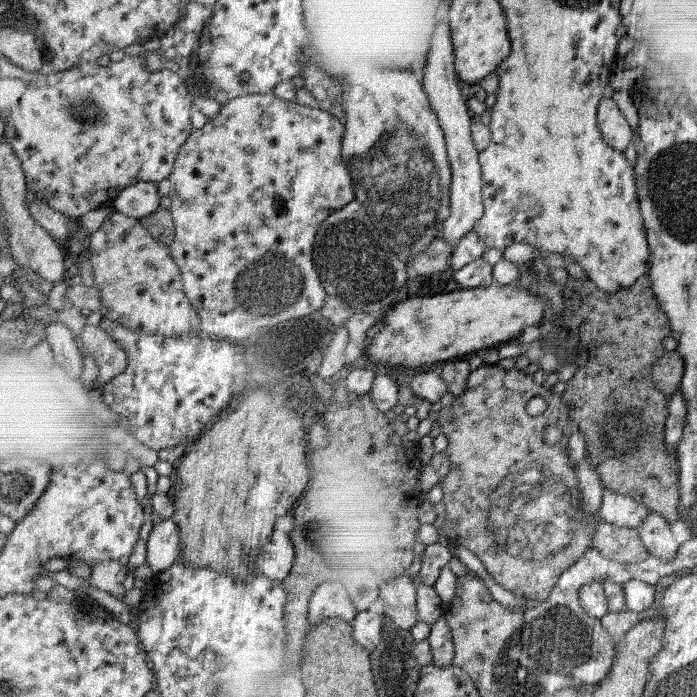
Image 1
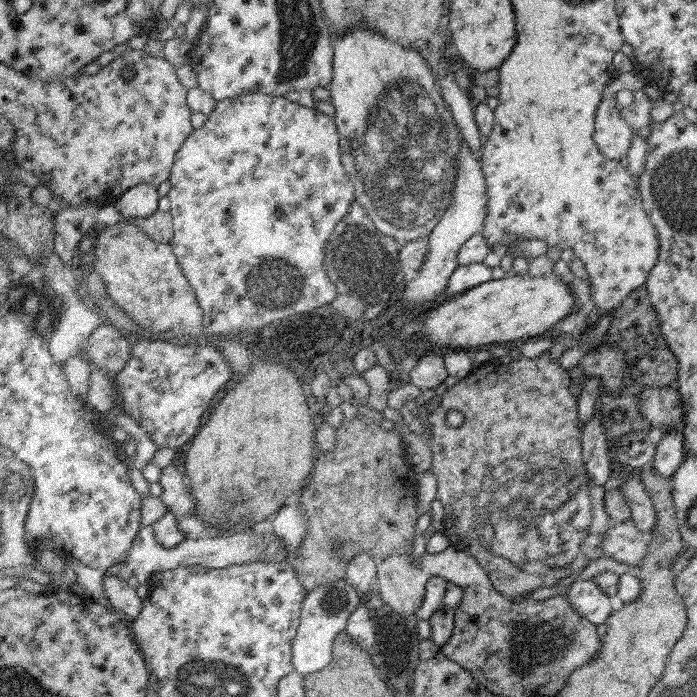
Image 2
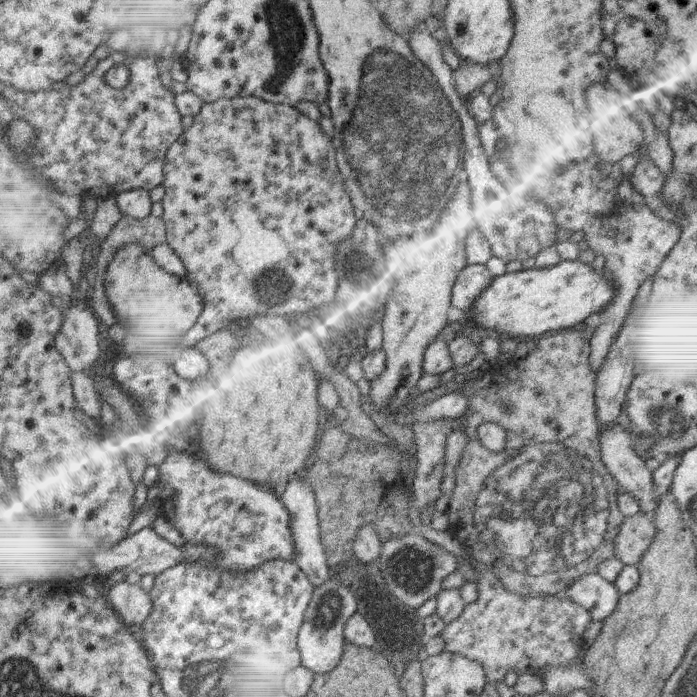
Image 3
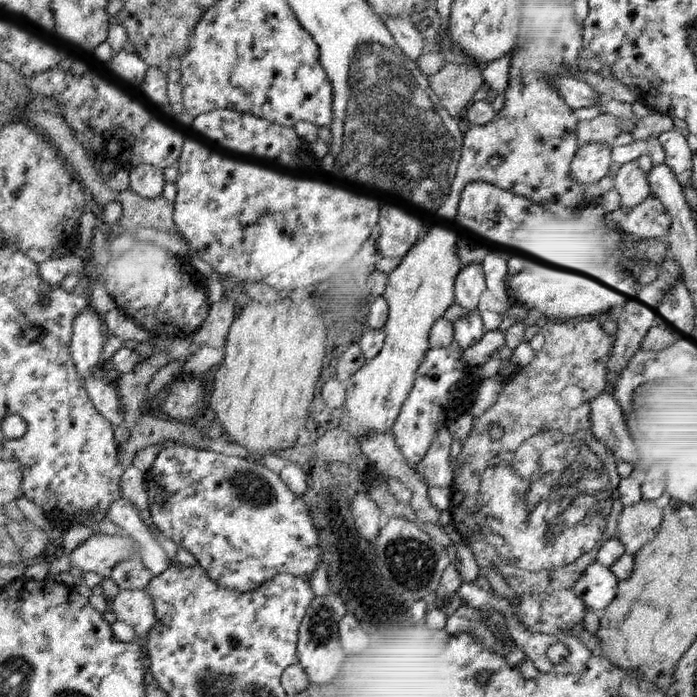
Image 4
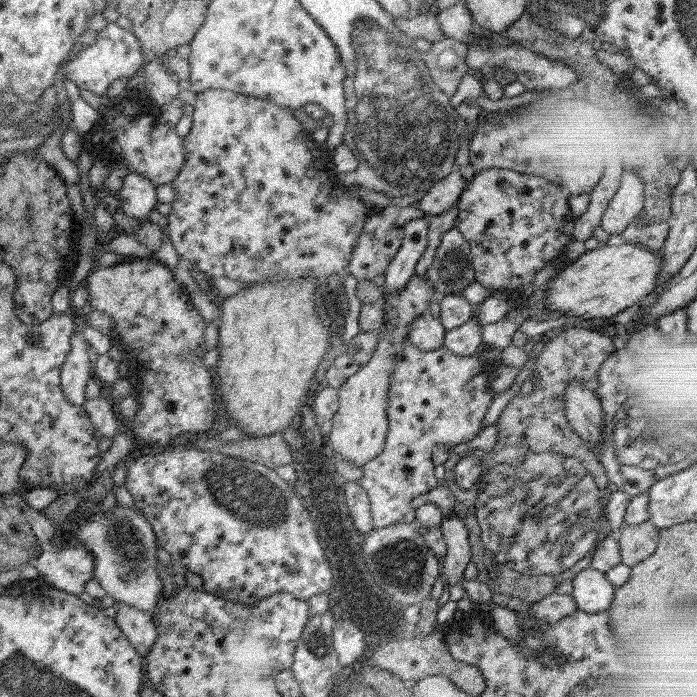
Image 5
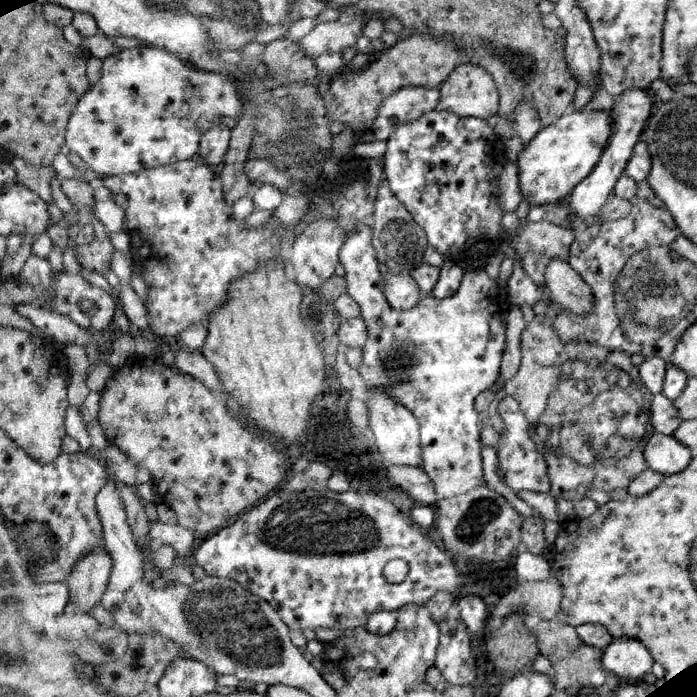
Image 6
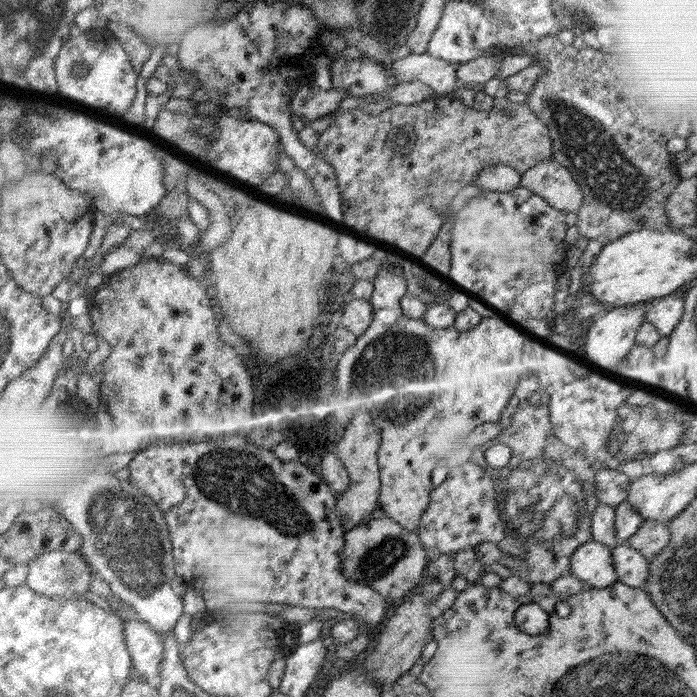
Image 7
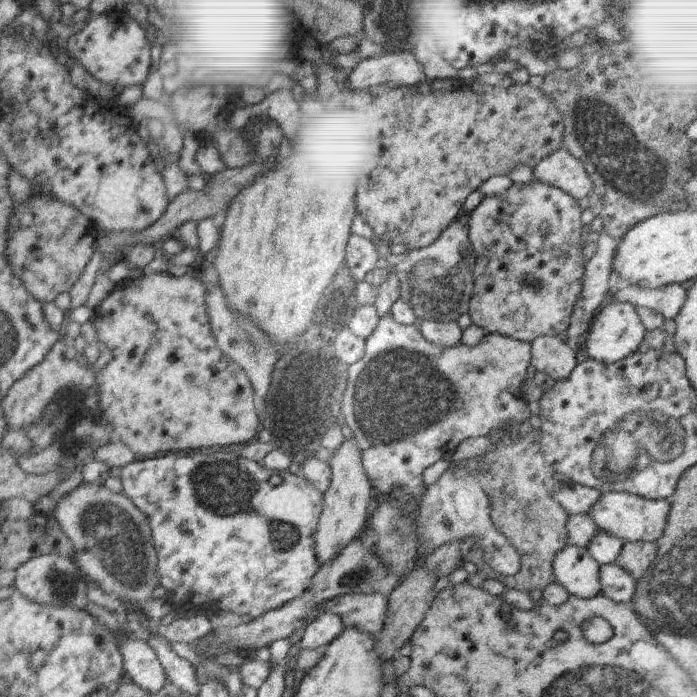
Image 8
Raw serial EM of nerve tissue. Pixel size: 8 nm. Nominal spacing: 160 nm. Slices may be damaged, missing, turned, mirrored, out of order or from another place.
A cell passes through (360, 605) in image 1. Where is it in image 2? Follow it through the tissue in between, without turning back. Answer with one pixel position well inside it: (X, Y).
(362, 571)

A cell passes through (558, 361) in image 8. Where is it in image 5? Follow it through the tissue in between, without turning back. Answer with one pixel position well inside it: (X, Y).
(585, 414)

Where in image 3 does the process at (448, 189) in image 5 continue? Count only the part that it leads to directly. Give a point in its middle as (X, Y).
(538, 144)

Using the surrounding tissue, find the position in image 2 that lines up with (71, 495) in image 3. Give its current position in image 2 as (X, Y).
(67, 500)

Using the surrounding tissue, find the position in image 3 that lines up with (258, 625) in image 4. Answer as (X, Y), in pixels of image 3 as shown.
(261, 627)

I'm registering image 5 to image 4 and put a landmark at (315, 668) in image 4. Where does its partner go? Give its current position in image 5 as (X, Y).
(313, 673)

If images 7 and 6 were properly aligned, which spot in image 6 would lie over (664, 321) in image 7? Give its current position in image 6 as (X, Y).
(625, 169)

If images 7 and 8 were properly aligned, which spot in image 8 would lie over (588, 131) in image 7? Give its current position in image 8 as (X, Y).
(601, 118)

